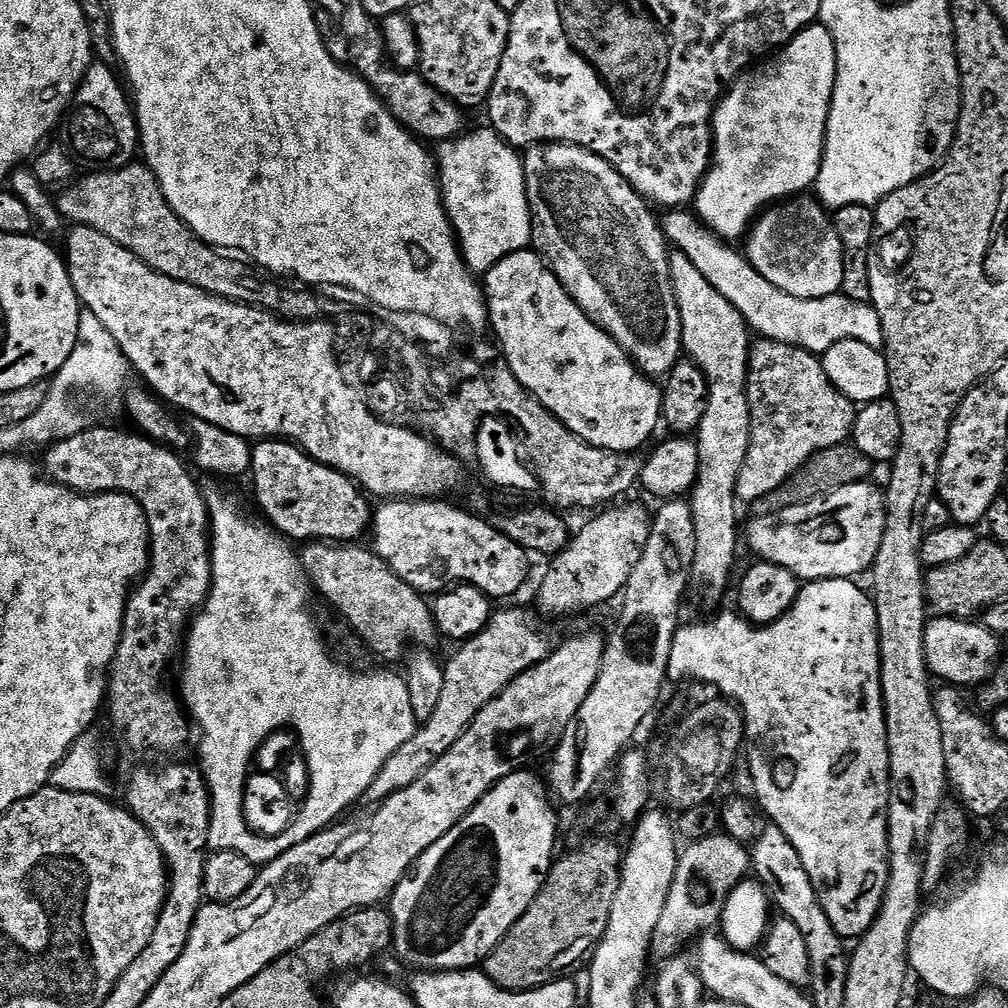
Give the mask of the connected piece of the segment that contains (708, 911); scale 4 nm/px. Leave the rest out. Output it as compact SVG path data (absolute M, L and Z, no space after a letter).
M715 834L701 840L691 841L688 849L681 851L676 858L674 882L670 886L670 894L666 898L666 906L662 906L662 918L658 918L658 926L654 930L652 939L652 956L667 961L677 955L678 950L687 940L695 941L701 934L715 929L723 918L723 908L726 906L727 896L739 883L742 883L750 872L750 852L745 845L739 844L727 834Z

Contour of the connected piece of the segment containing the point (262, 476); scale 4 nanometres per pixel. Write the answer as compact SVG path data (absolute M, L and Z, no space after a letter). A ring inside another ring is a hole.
M264 438L253 447L251 480L260 499L260 508L268 515L267 523L289 541L356 542L363 532L365 535L371 529L374 508L368 505L369 497L362 494L361 489L348 477L334 468L319 464L303 448L283 438Z

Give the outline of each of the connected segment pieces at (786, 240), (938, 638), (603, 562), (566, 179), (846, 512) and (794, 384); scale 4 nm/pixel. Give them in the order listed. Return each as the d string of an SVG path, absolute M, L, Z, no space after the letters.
M804 194L799 198L789 199L779 206L769 207L751 225L746 236L747 240L746 255L749 262L754 266L754 270L758 270L758 274L762 274L762 278L766 278L766 282L774 282L778 290L786 290L786 294L794 294L794 298L826 298L830 294L840 292L842 242L832 224L832 216L824 205L811 195Z
M942 615L935 619L929 619L924 625L924 657L929 673L952 686L983 685L997 667L1001 637L994 635L983 623L971 619L957 620L955 616Z
M616 504L603 509L596 518L588 521L580 533L571 537L567 548L564 548L551 561L548 573L540 584L540 608L548 616L568 616L571 612L584 612L587 608L596 608L607 600L621 595L634 570L638 566L638 558L645 549L649 538L652 518L644 507L638 504Z
M534 144L523 153L522 159L532 211L531 247L544 257L577 306L618 342L645 376L667 376L682 356L682 322L670 278L670 245L664 239L661 221L651 212L649 201L637 194L610 162L582 146Z
M872 482L838 486L838 490L827 492L825 496L814 498L805 504L795 504L781 512L753 515L748 524L748 548L757 552L761 561L786 566L801 581L847 580L859 577L859 572L867 573L876 560L882 546L882 534L886 530L886 505L884 492L876 489Z
M763 338L751 345L748 354L748 405L752 419L752 433L746 450L746 462L738 470L736 498L740 502L761 500L787 482L814 454L830 446L845 443L852 435L856 421L857 405L842 394L826 378L824 361L819 355Z

